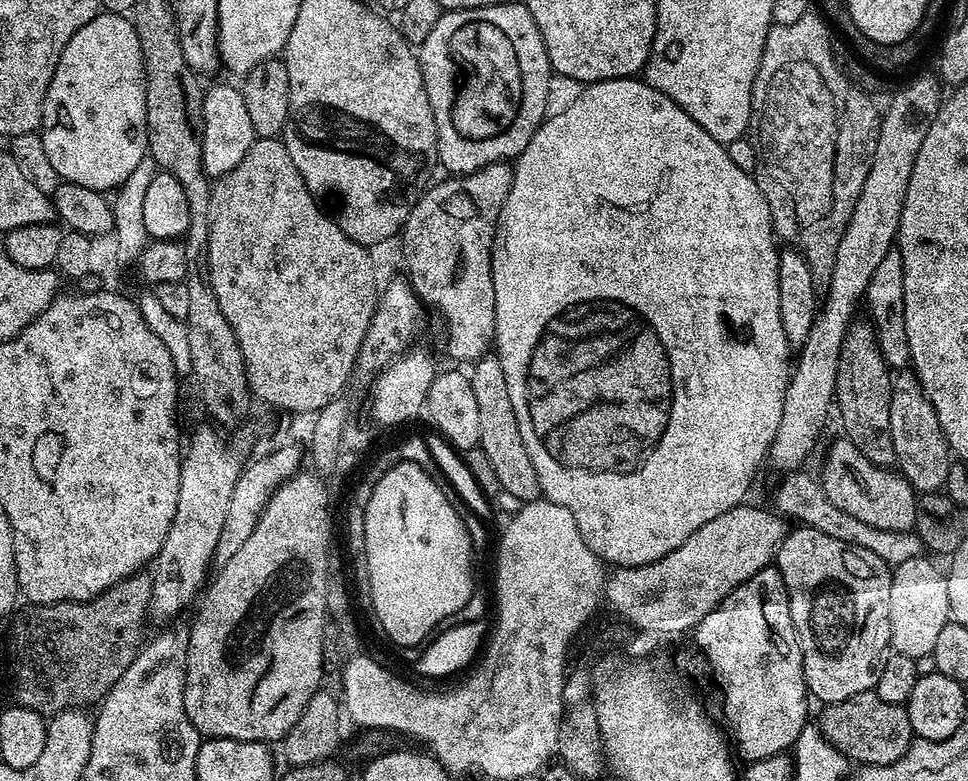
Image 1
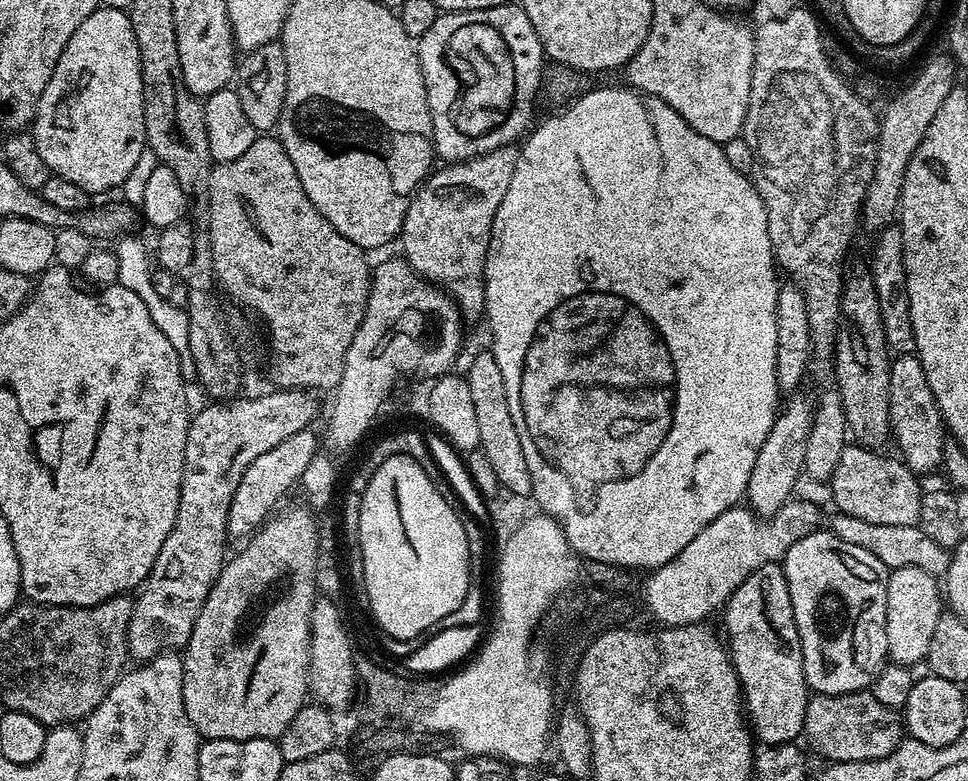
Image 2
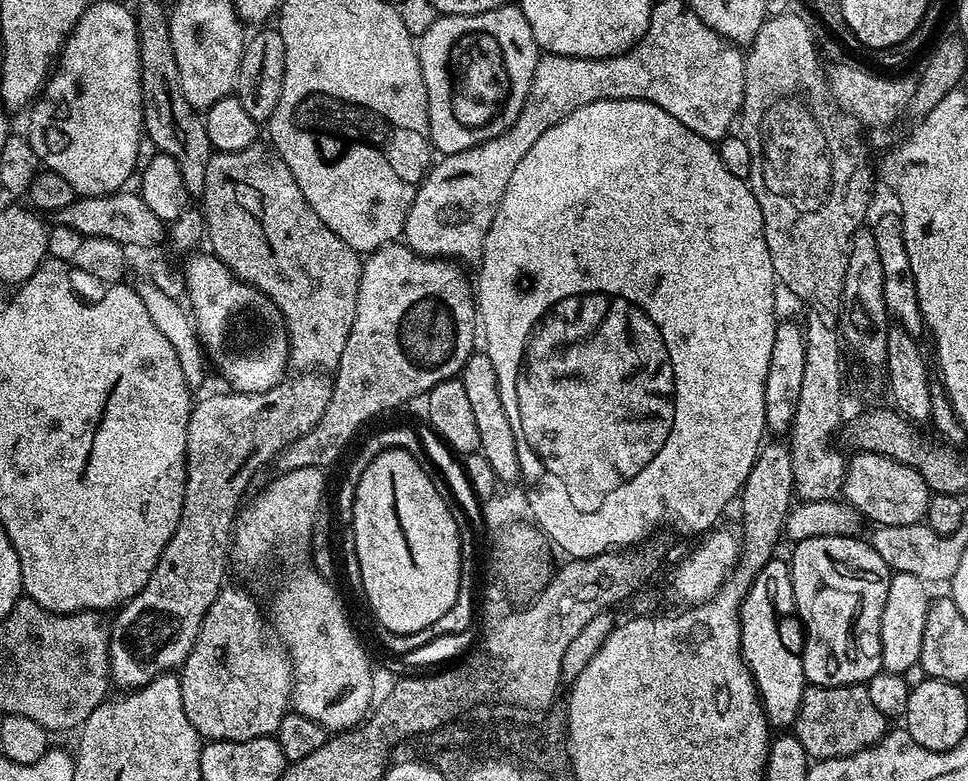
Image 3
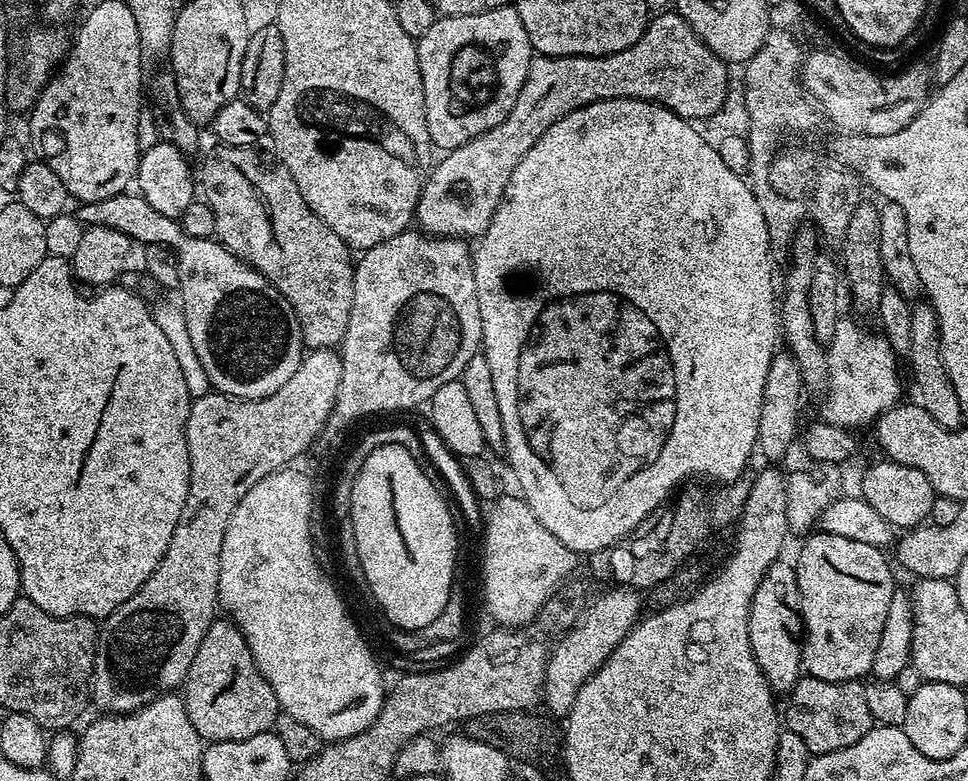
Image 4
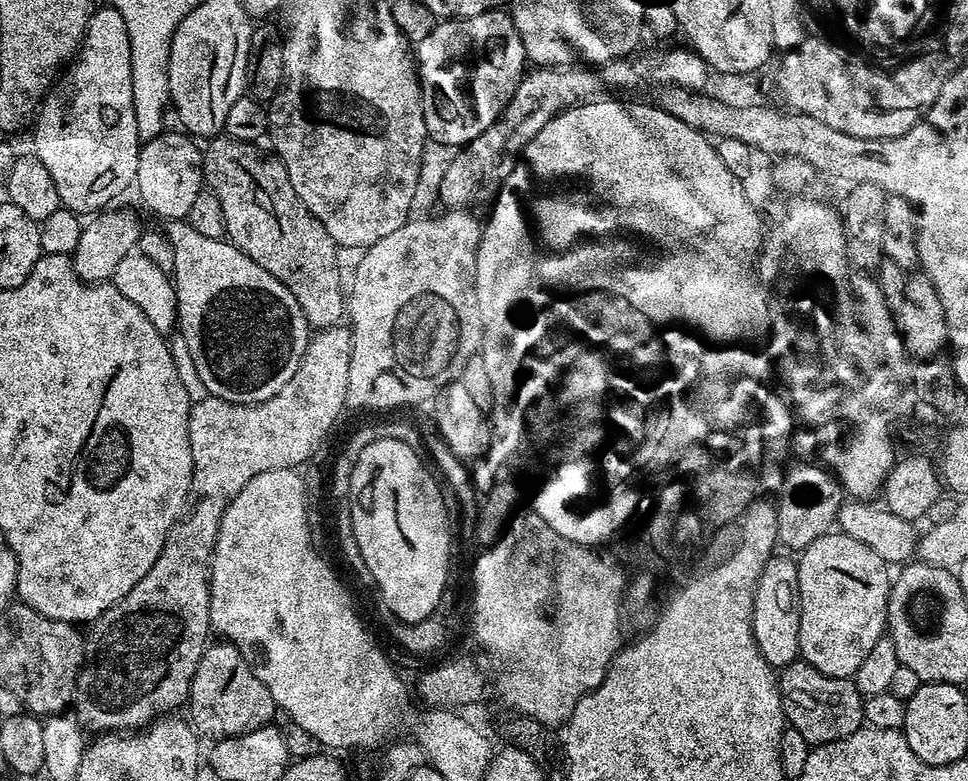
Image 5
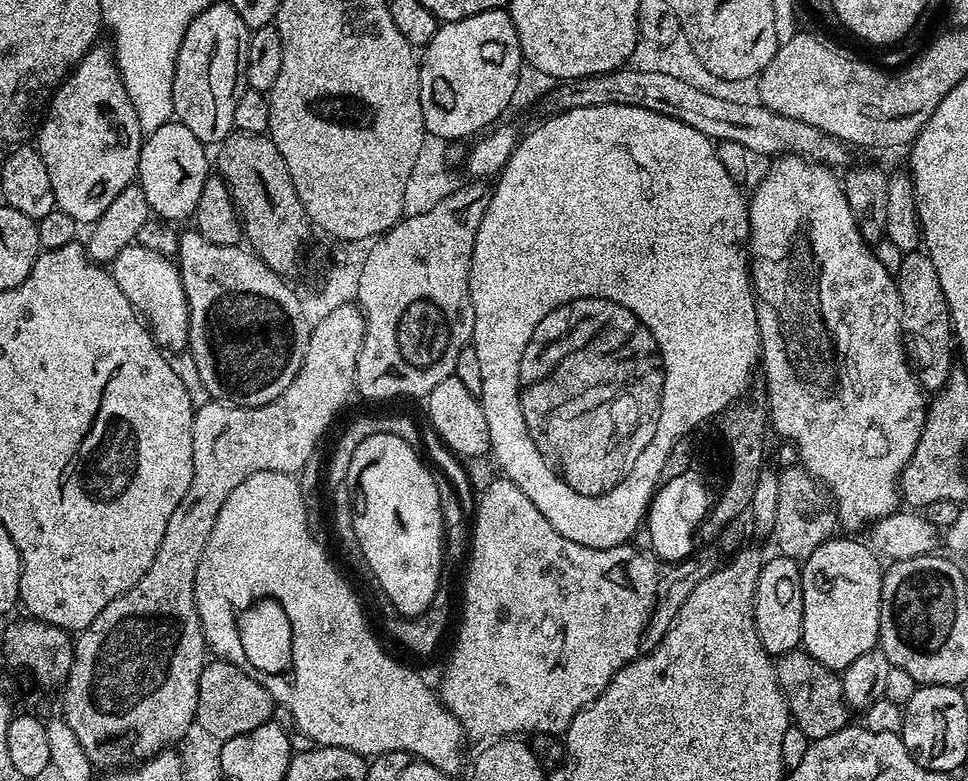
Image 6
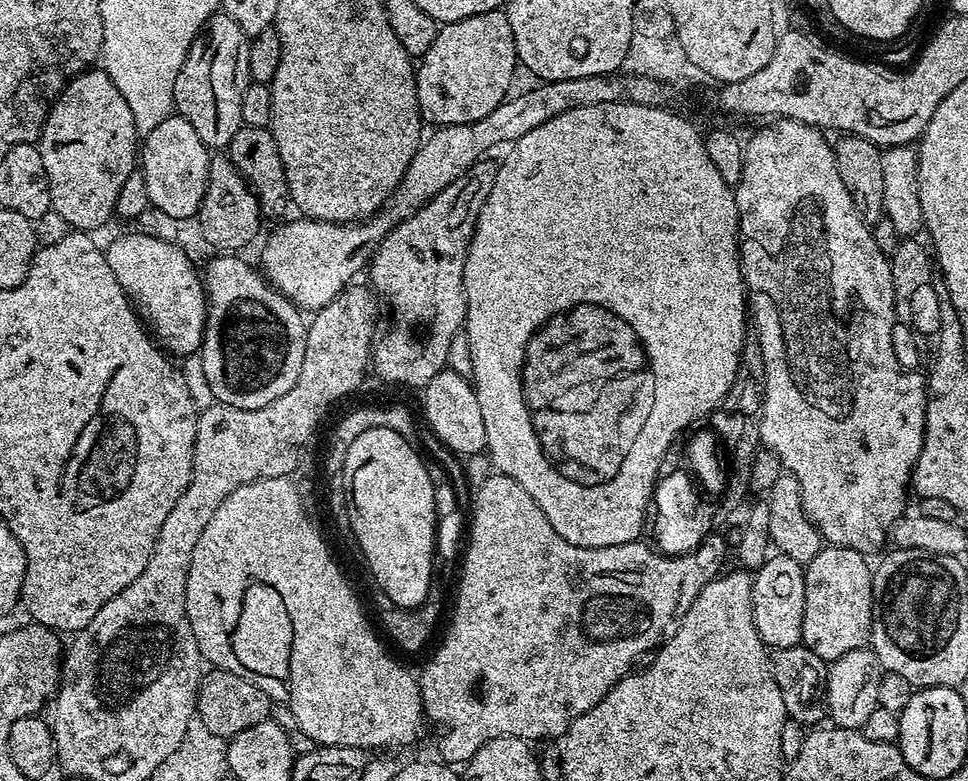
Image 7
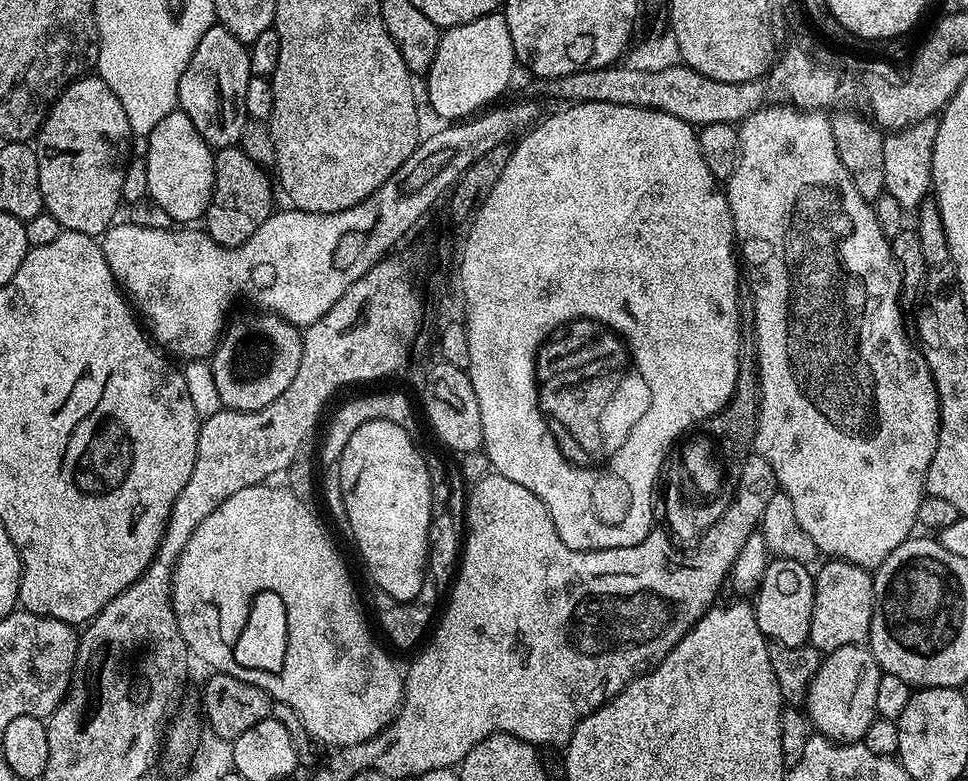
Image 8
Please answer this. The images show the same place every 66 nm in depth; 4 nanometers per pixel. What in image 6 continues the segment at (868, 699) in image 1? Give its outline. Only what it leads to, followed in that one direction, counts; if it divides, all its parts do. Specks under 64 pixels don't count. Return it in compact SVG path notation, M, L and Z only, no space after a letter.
M803 650L787 652L775 661L775 666L776 677L784 692L784 700L788 703L788 711L794 717L795 727L801 728L809 741L826 738L826 734L849 727L850 709L844 702L844 691L837 673L822 666L822 662Z

